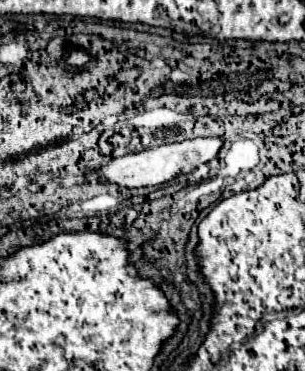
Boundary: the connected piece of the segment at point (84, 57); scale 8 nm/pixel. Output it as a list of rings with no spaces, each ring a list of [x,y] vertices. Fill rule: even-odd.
[[[70,50],[68,52],[68,64],[76,66],[76,68],[84,68],[86,62],[90,62],[90,54],[86,54],[84,50]]]

